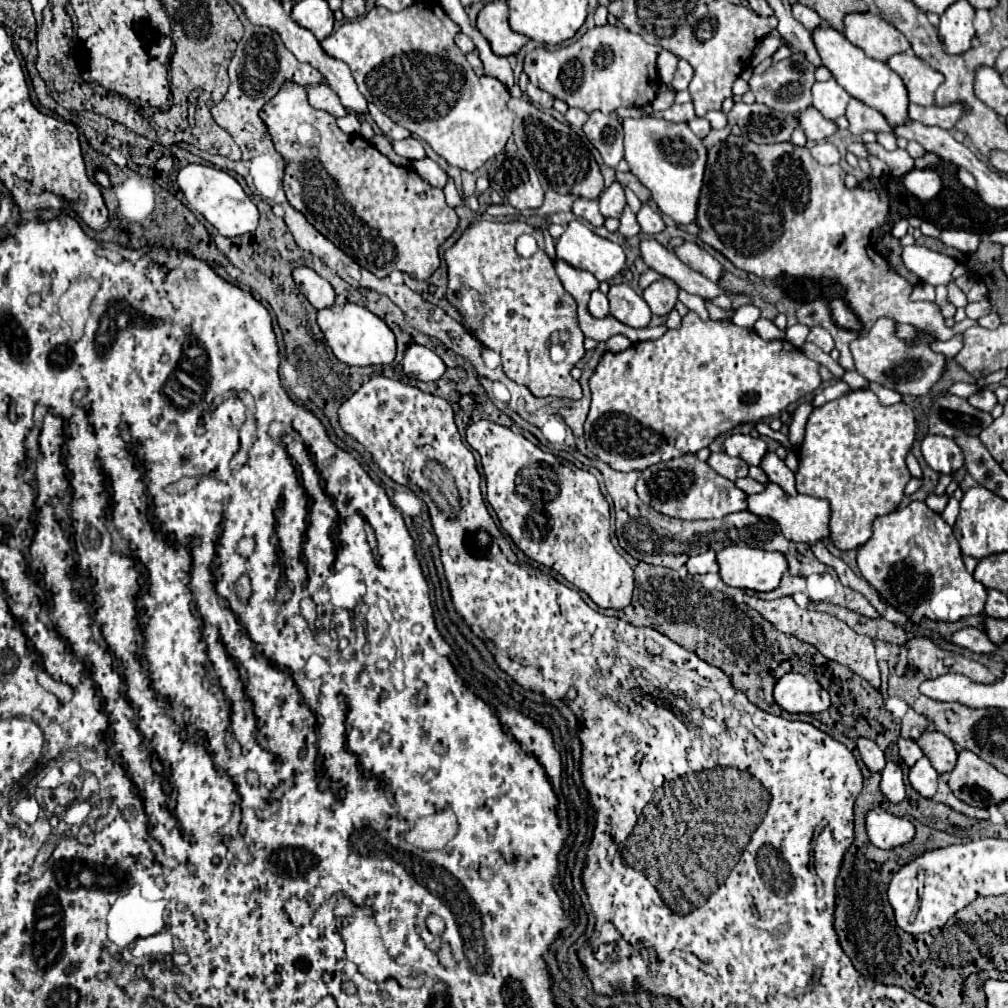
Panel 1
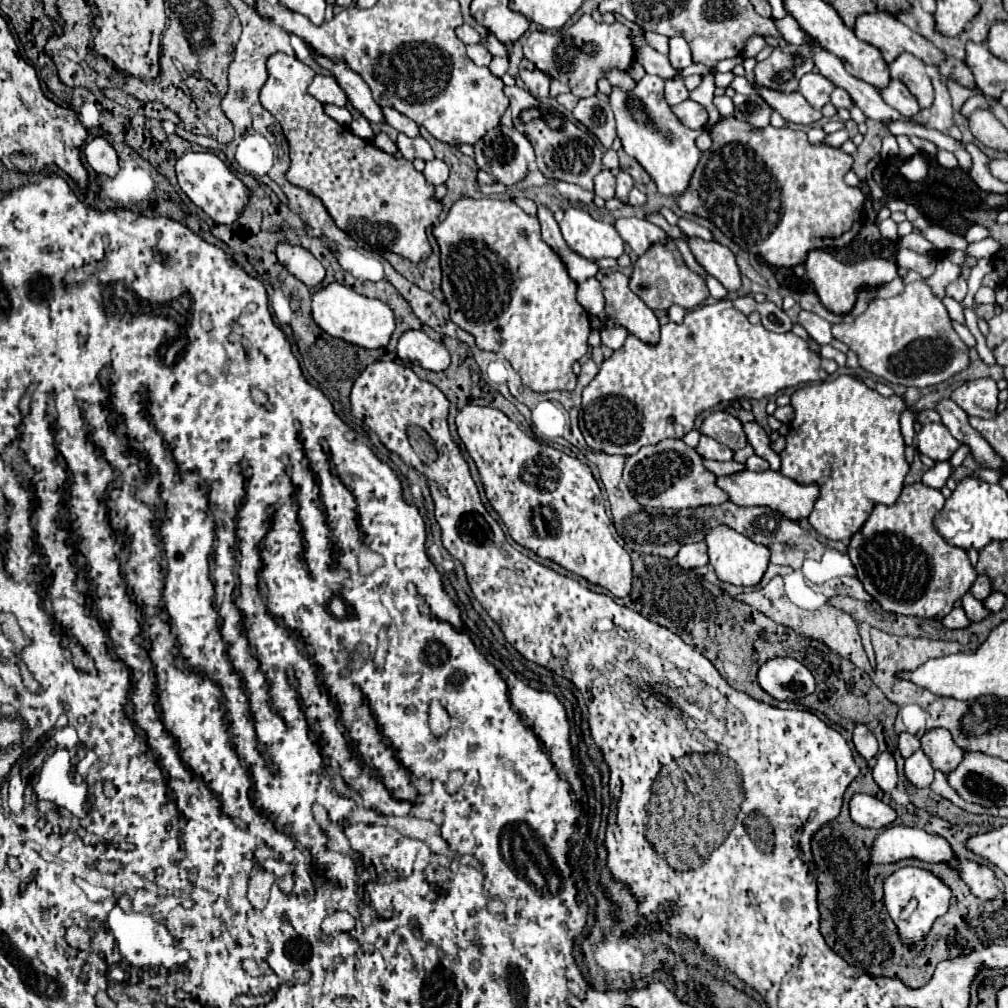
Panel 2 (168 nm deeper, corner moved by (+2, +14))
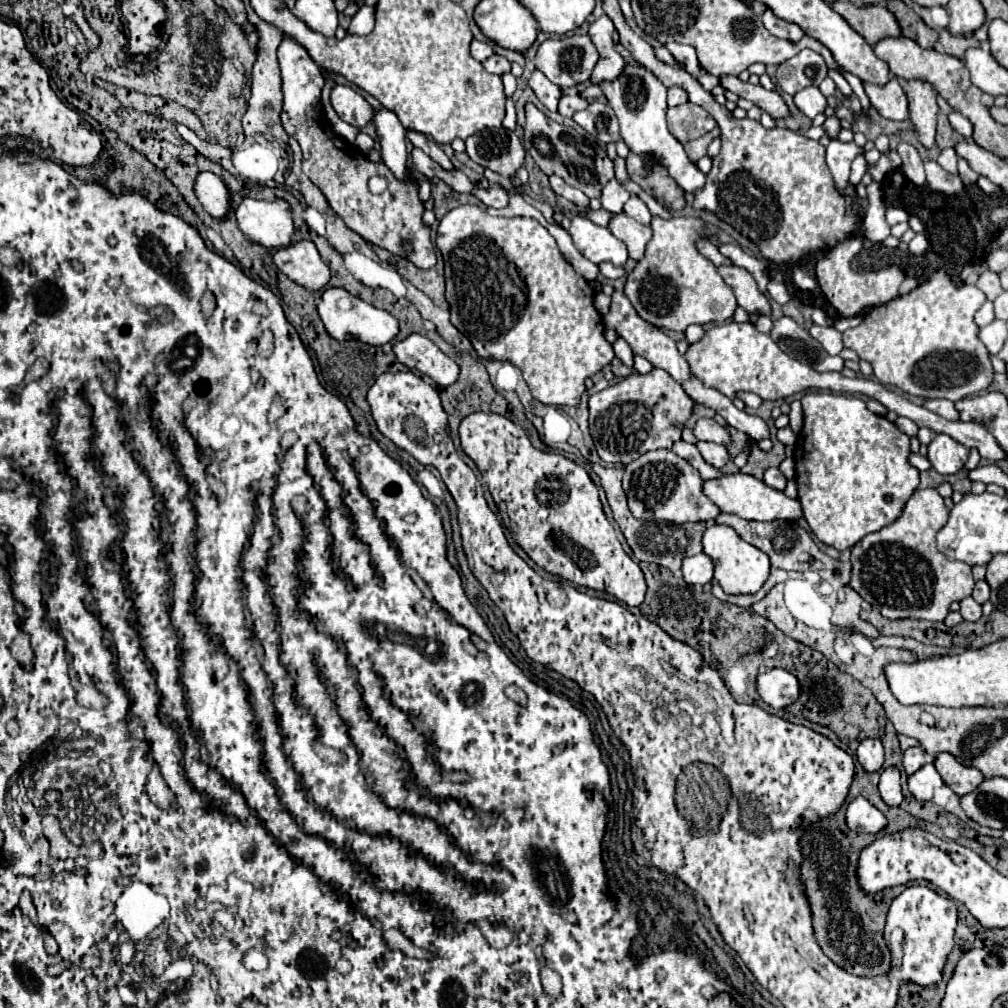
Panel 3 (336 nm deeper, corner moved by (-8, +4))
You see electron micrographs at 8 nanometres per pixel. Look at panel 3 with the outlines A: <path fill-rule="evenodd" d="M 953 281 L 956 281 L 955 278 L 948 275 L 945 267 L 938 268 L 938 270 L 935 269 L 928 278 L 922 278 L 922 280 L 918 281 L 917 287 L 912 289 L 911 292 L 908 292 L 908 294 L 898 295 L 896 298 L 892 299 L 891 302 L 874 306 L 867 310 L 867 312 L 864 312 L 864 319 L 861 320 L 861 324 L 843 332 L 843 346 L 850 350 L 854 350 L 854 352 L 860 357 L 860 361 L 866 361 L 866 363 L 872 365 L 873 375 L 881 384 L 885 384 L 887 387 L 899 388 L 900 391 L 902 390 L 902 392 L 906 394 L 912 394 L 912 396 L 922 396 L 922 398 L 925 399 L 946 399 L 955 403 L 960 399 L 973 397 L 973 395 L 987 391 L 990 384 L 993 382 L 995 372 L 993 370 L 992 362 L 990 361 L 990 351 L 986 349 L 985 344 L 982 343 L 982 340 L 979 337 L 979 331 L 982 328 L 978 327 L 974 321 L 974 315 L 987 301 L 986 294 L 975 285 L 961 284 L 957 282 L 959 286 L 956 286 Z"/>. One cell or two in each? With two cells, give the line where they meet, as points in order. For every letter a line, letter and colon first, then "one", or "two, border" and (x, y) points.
A: one

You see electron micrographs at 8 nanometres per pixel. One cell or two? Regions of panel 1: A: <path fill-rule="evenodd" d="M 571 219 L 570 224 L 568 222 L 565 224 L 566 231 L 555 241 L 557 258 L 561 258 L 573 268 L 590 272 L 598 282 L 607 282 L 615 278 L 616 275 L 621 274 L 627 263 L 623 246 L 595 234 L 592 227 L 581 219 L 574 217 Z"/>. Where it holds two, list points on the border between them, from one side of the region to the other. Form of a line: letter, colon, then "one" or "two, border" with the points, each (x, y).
A: one

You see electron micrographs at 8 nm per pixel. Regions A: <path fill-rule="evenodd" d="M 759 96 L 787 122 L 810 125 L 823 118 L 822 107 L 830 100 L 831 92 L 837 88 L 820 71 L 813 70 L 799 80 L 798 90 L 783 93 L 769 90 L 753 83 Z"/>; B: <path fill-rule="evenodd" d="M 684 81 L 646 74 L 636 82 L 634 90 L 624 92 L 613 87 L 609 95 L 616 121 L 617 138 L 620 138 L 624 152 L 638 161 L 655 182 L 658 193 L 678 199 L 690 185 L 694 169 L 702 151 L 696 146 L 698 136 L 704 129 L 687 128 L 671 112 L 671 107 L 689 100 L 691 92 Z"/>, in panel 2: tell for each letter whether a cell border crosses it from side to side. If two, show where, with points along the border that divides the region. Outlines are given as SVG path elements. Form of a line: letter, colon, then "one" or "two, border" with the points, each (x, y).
A: two, border (797, 91), (812, 105), (820, 109)
B: two, border (665, 80), (664, 99), (670, 107)

